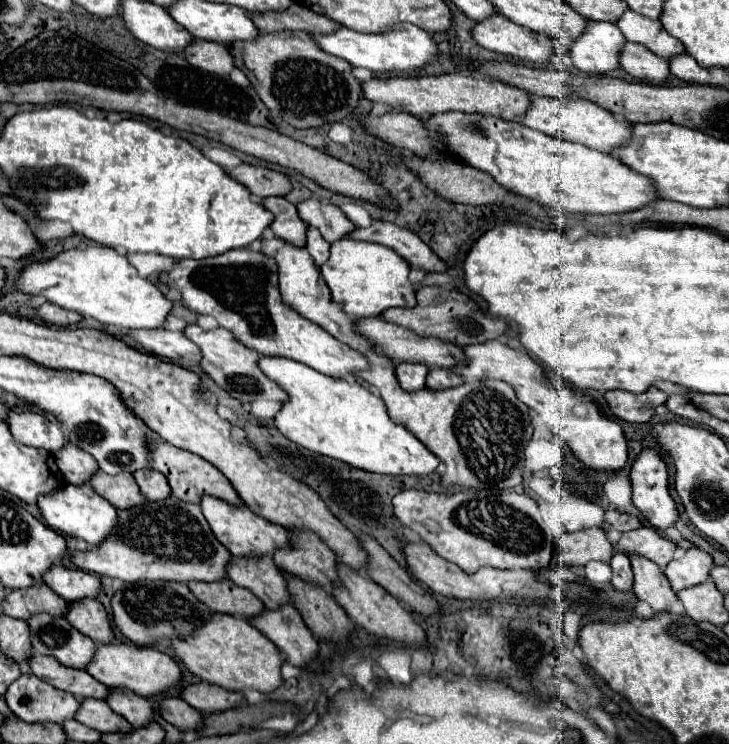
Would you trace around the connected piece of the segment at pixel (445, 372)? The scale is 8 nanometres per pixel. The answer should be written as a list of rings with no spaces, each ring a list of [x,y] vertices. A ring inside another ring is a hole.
[[[430,369],[428,377],[426,377],[426,389],[432,389],[432,391],[458,387],[462,383],[464,383],[464,379],[450,369]]]

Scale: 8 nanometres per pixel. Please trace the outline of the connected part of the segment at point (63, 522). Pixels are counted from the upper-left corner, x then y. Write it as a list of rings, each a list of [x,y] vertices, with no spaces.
[[[86,483],[86,485],[64,485],[62,489],[58,489],[52,495],[42,495],[38,499],[38,507],[40,507],[46,523],[54,531],[60,531],[60,533],[70,535],[70,537],[80,537],[88,545],[94,545],[94,547],[98,543],[102,543],[118,527],[118,509],[114,505],[110,505],[110,501],[100,497],[90,487],[90,483]]]

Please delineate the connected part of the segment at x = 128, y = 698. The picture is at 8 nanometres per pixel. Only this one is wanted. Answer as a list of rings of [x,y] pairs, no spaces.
[[[112,689],[106,703],[124,719],[128,719],[132,727],[146,725],[146,721],[154,721],[154,707],[150,699],[144,699],[128,689]]]

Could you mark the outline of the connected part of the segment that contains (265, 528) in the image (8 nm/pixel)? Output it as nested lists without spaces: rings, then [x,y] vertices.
[[[202,497],[202,513],[208,521],[208,525],[212,527],[216,539],[230,549],[230,553],[234,557],[264,557],[264,555],[272,555],[274,549],[278,549],[278,545],[286,545],[286,541],[290,541],[290,535],[284,527],[274,525],[270,521],[264,521],[262,517],[254,515],[248,507],[232,507],[216,497]]]

